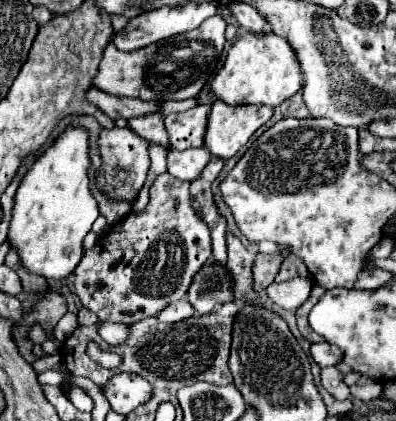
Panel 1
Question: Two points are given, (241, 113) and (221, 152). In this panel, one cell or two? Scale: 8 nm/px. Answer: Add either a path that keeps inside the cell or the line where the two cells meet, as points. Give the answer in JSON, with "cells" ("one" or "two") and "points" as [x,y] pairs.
{"cells":"one","points":[[228,132]]}

